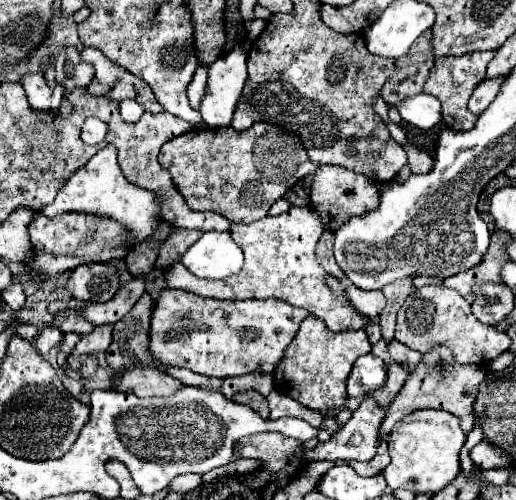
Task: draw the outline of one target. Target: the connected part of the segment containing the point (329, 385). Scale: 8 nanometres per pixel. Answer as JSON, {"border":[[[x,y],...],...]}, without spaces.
{"border":[[[307,316],[301,322],[299,332],[287,346],[285,356],[279,362],[277,370],[273,372],[275,388],[281,390],[281,394],[287,394],[293,400],[301,402],[309,410],[329,412],[329,410],[341,408],[347,400],[347,390],[345,390],[347,382],[345,380],[347,380],[355,360],[369,352],[371,352],[371,344],[369,344],[365,332],[361,332],[361,330],[331,332],[325,326],[325,322],[321,322],[317,316]]]}

